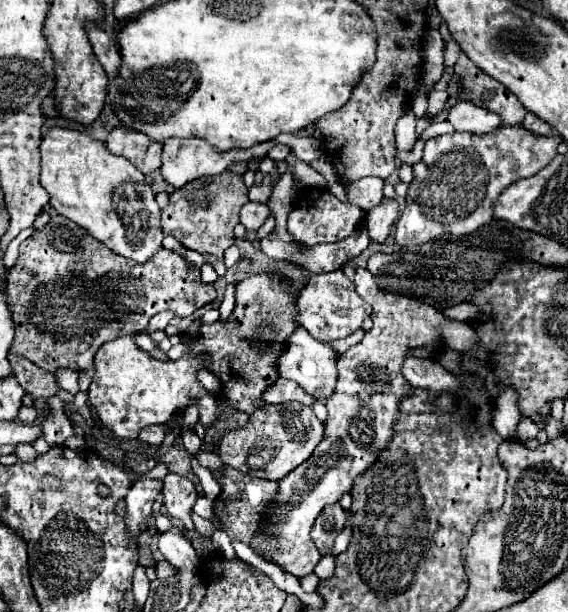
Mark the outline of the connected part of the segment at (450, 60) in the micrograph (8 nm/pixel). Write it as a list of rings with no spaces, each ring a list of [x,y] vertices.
[[[450,41],[446,47],[444,47],[444,65],[446,67],[454,67],[456,59],[458,59],[458,53],[460,53],[460,47],[456,41]]]

